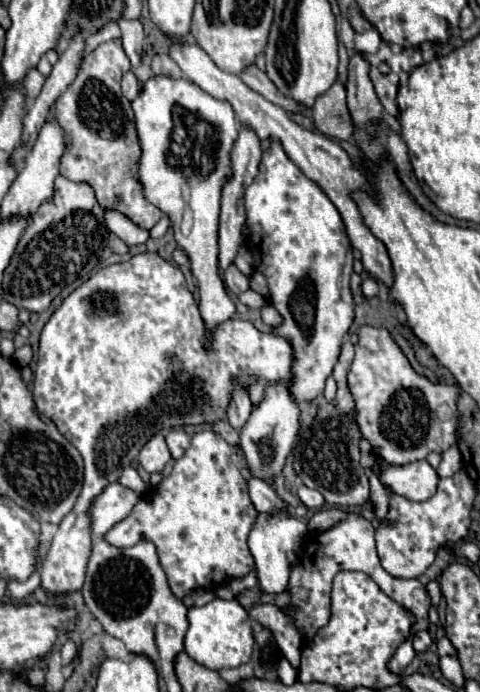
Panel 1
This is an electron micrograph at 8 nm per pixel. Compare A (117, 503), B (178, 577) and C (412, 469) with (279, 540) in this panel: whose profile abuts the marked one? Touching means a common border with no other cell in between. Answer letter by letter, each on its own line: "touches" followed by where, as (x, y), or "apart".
A: apart
B: touches (248, 545)
C: apart

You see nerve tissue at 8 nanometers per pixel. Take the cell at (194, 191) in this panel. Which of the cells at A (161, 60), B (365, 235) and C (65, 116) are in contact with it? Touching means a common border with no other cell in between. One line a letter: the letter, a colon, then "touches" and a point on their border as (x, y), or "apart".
A: touches (169, 77)
B: touches (215, 97)
C: touches (137, 163)

